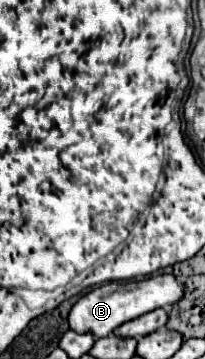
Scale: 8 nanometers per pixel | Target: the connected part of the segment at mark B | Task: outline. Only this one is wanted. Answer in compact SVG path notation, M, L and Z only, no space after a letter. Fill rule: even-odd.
M157 274L143 280L129 282L109 282L87 294L83 294L69 312L69 326L77 332L93 332L97 338L113 334L113 330L141 314L147 314L155 308L175 304L177 298L185 294L185 284L175 278L175 274Z

